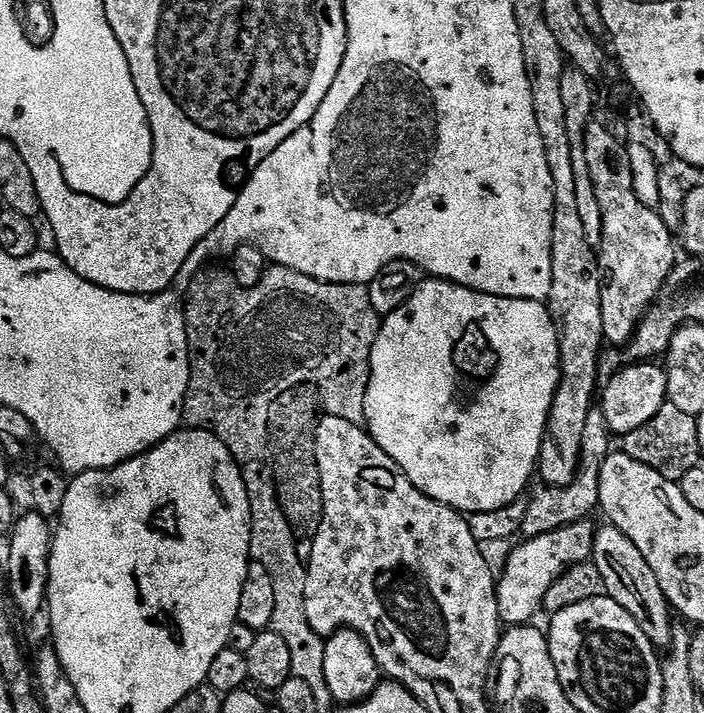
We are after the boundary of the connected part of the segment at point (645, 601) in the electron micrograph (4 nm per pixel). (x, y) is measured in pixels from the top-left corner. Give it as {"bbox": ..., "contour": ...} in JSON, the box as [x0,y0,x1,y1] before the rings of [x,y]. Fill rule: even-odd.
{"bbox":[591,526,673,649],"contour":[[[611,526],[603,527],[595,529],[591,559],[598,566],[598,574],[602,574],[604,592],[614,602],[618,602],[618,606],[622,606],[622,610],[626,610],[626,614],[638,622],[638,626],[642,626],[642,634],[646,634],[646,638],[650,638],[657,649],[667,649],[672,643],[673,613],[668,599],[662,594],[662,586],[658,586],[658,578],[654,578],[654,570],[650,570],[638,546],[634,546],[634,542],[630,542],[622,530]]]}

